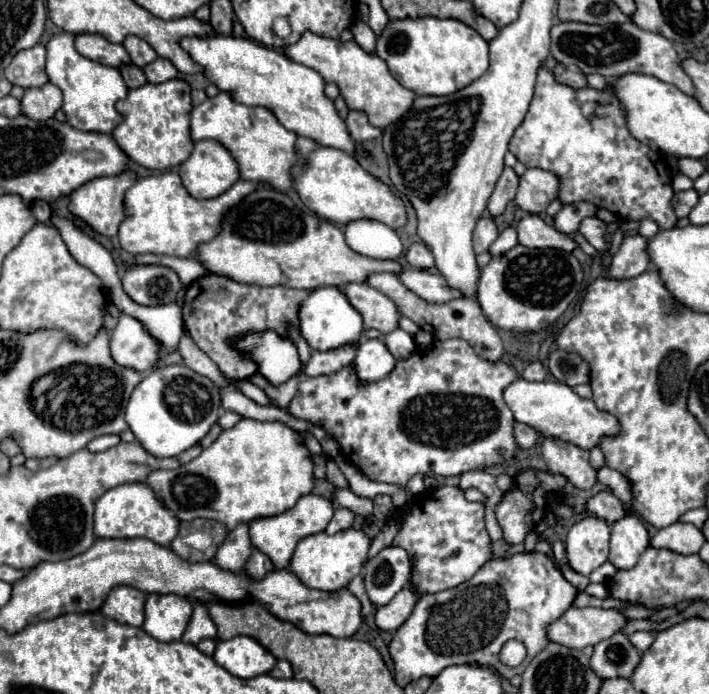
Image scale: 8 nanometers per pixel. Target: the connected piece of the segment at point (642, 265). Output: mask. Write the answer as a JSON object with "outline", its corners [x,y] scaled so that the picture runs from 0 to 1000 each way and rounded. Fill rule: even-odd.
{"outline":[[[882,340],[873,363],[865,369],[859,401],[879,403],[879,401],[896,401],[907,395],[915,386],[915,369],[910,360],[913,346],[907,340]]]}

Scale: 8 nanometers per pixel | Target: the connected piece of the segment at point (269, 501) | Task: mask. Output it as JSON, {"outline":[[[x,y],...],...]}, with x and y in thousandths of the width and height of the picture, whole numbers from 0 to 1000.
{"outline":[[[343,602],[289,646],[267,669],[250,677],[213,680],[205,697],[252,749],[300,746],[329,764],[337,752],[368,744],[391,744],[441,703],[441,666],[427,628],[396,608]]]}

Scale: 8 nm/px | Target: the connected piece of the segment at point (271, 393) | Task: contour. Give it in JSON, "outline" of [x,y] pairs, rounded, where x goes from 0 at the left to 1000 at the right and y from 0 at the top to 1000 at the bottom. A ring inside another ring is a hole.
{"outline":[[[425,536],[416,539],[413,545],[408,545],[402,553],[394,553],[394,556],[379,553],[368,539],[360,539],[354,548],[357,548],[357,553],[362,553],[365,559],[371,559],[371,562],[377,565],[377,571],[379,571],[391,585],[405,585],[408,576],[410,576],[410,573],[416,571],[416,565],[419,565],[422,542],[425,542]]]}

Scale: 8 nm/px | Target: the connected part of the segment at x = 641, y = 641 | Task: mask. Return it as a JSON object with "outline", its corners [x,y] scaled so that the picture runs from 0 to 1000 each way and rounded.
{"outline":[[[896,911],[896,914],[887,916],[887,922],[890,922],[890,928],[893,928],[901,939],[910,939],[910,937],[921,928],[921,914],[915,914],[915,911]]]}

